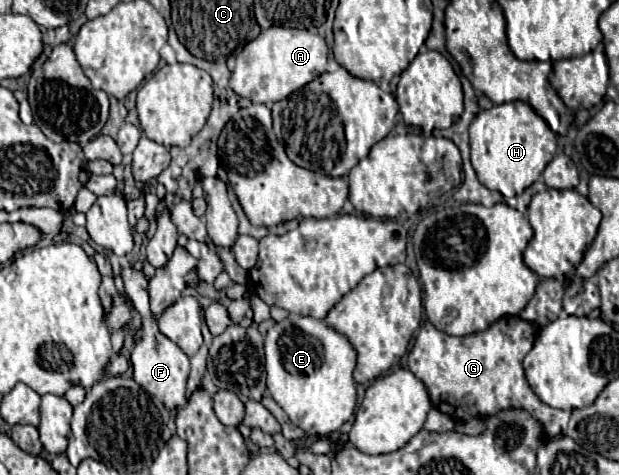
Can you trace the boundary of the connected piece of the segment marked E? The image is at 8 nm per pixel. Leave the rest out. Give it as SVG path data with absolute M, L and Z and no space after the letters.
M289 316L269 328L265 334L267 390L271 398L285 410L291 422L309 436L327 436L339 430L353 416L357 404L357 390L353 380L355 364L357 352L353 344L325 320L315 320L311 316Z

